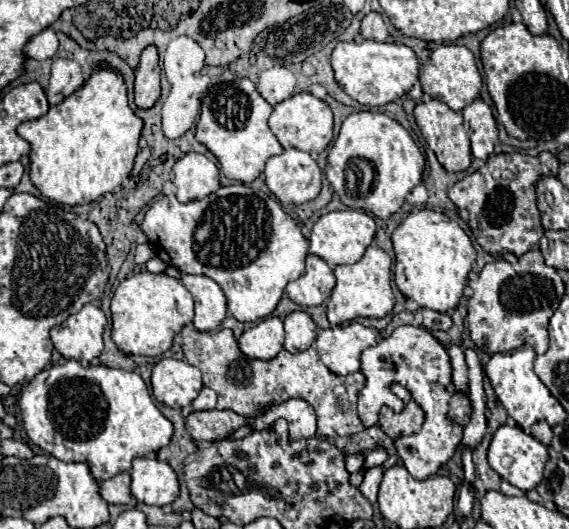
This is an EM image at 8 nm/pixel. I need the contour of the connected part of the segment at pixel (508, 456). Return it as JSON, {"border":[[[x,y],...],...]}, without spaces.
{"border":[[[510,425],[498,427],[498,431],[494,433],[492,443],[488,447],[488,463],[490,463],[490,467],[502,479],[506,479],[508,483],[512,483],[514,487],[518,487],[522,491],[530,491],[540,483],[546,459],[548,459],[546,447],[540,441],[536,441],[534,437],[526,435],[520,427],[510,427]]]}

